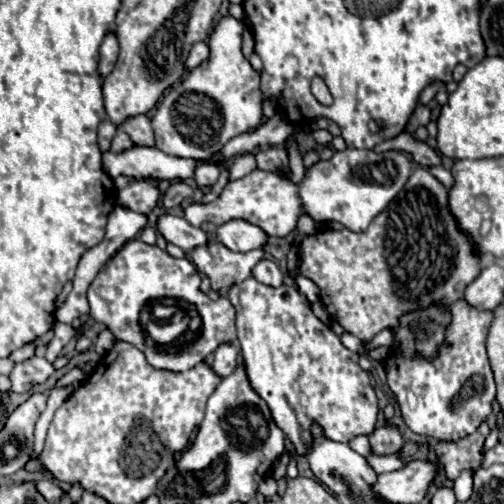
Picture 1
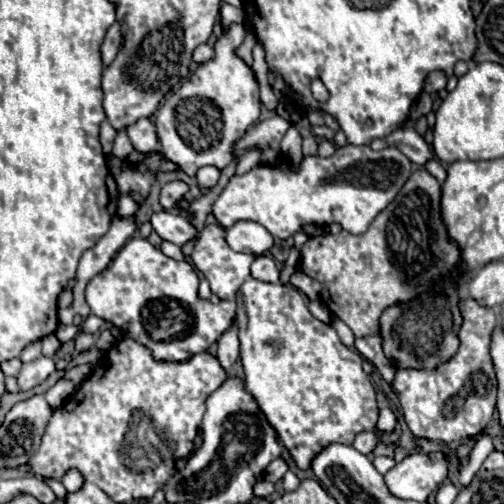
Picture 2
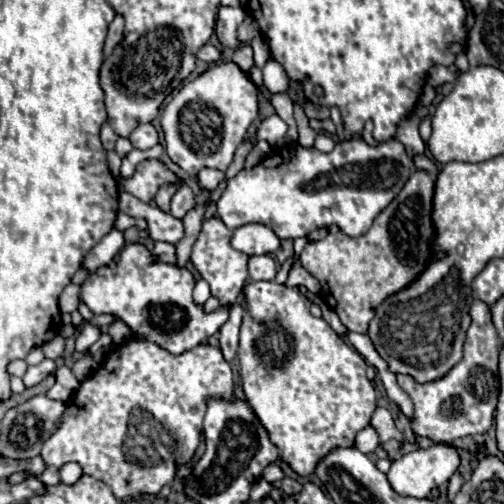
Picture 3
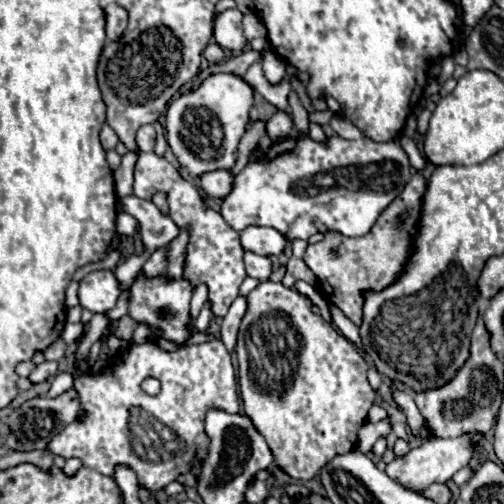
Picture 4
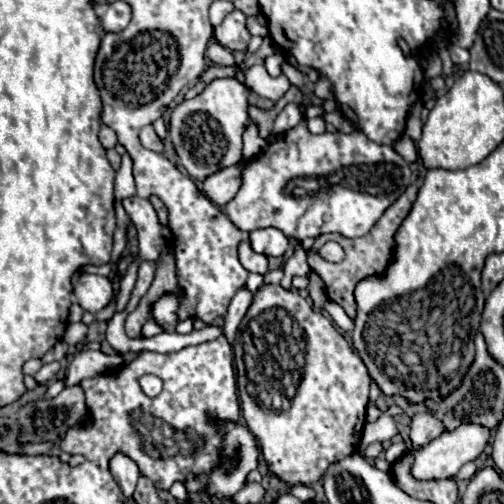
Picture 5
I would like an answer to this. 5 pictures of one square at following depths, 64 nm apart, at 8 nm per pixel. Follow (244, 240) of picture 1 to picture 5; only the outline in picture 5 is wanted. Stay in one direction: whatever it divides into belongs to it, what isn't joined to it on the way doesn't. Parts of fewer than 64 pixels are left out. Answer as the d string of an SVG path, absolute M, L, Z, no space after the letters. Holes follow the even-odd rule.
M258 228L248 232L252 250L264 256L282 256L288 248L288 238L278 228Z

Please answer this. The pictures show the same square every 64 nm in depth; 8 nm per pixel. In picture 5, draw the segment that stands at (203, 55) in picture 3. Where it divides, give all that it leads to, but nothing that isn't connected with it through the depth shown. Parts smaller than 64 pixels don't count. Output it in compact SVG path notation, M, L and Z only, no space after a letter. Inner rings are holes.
M214 42L214 44L210 44L210 46L208 46L206 56L208 56L214 64L222 64L222 66L232 66L232 64L236 64L236 62L234 62L232 52L230 52L230 50L226 50L224 46L220 46L218 42Z

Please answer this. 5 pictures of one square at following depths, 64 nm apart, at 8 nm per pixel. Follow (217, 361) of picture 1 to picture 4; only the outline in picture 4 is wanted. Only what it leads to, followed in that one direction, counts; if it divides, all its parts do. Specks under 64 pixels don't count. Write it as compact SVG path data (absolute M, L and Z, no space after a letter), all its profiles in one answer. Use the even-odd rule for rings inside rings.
M238 296L232 302L228 314L224 316L222 330L220 330L220 340L224 342L228 352L234 352L234 348L236 348L236 336L238 336L238 328L240 328L240 322L244 318L244 312L246 312L246 298Z

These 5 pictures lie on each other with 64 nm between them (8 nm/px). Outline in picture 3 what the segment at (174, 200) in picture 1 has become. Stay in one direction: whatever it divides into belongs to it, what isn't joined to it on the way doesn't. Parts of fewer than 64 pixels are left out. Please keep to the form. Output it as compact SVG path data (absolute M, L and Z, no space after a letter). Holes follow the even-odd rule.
M166 184L164 188L160 188L158 190L158 194L156 194L156 204L158 204L158 208L160 210L164 210L164 212L170 212L170 200L172 200L172 196L176 194L176 184Z

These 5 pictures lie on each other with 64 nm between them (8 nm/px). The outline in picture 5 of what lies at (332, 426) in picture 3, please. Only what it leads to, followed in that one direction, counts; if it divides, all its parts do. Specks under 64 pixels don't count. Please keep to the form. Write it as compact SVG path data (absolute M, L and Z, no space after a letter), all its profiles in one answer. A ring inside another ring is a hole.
M280 284L260 286L254 292L248 314L242 320L238 338L234 342L234 352L244 420L252 434L258 438L270 472L274 472L288 484L312 484L322 478L332 462L338 462L356 452L360 430L366 422L366 406L370 400L368 370L364 368L360 356L352 352L352 344L332 326L330 318L322 312L316 312L310 300L304 298L298 290L284 290ZM272 310L282 310L282 316L290 318L282 322L282 332L260 332L256 336L252 336L252 332L246 332L250 330L252 320L258 320L264 312Z

